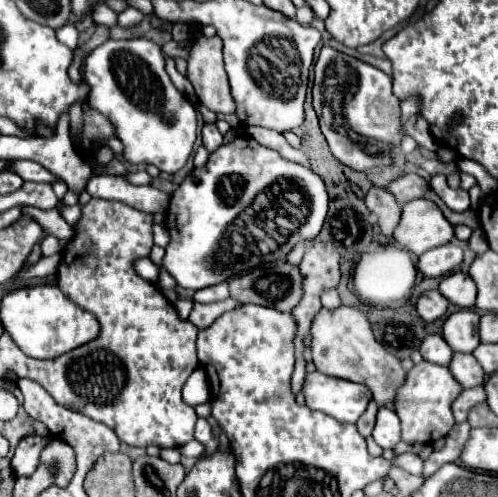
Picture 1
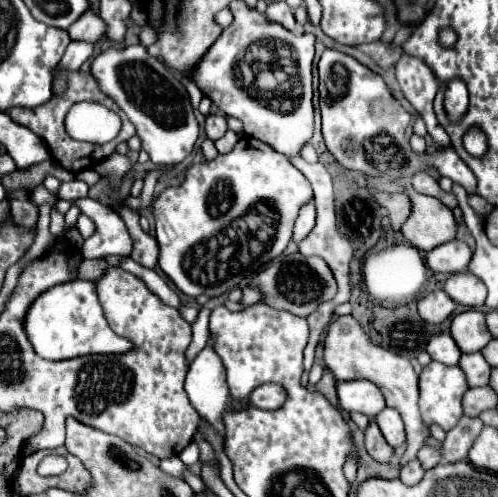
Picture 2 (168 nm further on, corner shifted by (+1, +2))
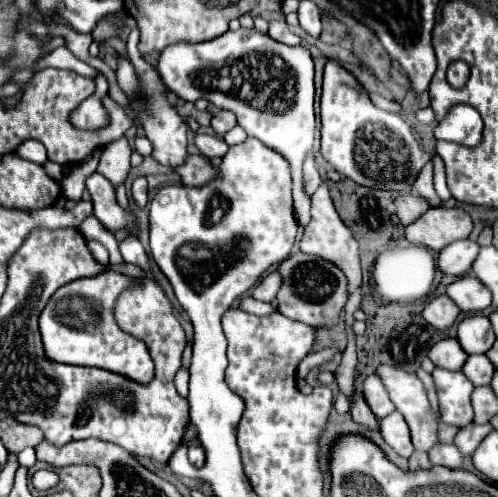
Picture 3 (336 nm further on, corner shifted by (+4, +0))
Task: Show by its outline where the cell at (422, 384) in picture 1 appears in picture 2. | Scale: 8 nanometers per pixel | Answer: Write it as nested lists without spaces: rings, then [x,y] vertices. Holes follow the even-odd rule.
[[[430,362],[420,374],[420,412],[426,424],[438,424],[446,432],[464,416],[462,396],[468,390],[460,366]]]

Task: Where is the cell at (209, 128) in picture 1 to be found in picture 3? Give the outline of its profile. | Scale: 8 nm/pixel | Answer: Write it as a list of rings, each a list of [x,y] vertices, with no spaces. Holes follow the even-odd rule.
[[[221,110],[219,114],[215,114],[211,118],[211,128],[215,130],[217,136],[223,136],[225,132],[229,132],[231,128],[237,126],[237,118],[233,112],[227,112],[227,110]]]

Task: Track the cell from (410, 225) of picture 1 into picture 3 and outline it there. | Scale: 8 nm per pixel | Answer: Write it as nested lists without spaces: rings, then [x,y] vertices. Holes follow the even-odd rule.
[[[431,208],[405,228],[407,240],[429,250],[443,250],[455,240],[463,240],[473,230],[469,214],[461,208]]]

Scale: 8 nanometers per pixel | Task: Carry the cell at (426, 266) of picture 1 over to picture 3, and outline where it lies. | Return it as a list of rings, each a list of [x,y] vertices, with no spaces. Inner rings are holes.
[[[459,240],[459,242],[453,242],[451,246],[445,246],[439,252],[437,266],[443,274],[463,276],[463,274],[469,272],[469,268],[475,262],[477,254],[479,254],[479,244],[477,242]]]

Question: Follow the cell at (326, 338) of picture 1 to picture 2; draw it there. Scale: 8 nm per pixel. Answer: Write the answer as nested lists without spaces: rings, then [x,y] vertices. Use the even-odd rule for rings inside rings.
[[[340,316],[338,320],[330,324],[328,334],[326,334],[326,344],[324,344],[324,360],[336,380],[362,380],[364,378],[364,380],[374,382],[382,390],[386,404],[400,412],[404,426],[406,426],[408,442],[406,442],[406,454],[402,458],[402,464],[406,464],[408,460],[414,460],[418,450],[426,444],[426,440],[432,434],[418,410],[418,374],[414,372],[410,360],[372,344],[354,316]]]

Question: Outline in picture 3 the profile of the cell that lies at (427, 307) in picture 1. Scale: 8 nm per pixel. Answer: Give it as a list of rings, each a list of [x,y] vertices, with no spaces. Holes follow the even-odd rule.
[[[443,294],[443,296],[433,298],[433,300],[425,306],[423,318],[425,318],[431,326],[443,330],[443,328],[449,328],[449,326],[457,320],[459,312],[461,312],[459,306],[457,306],[455,302],[451,302],[449,296]]]

